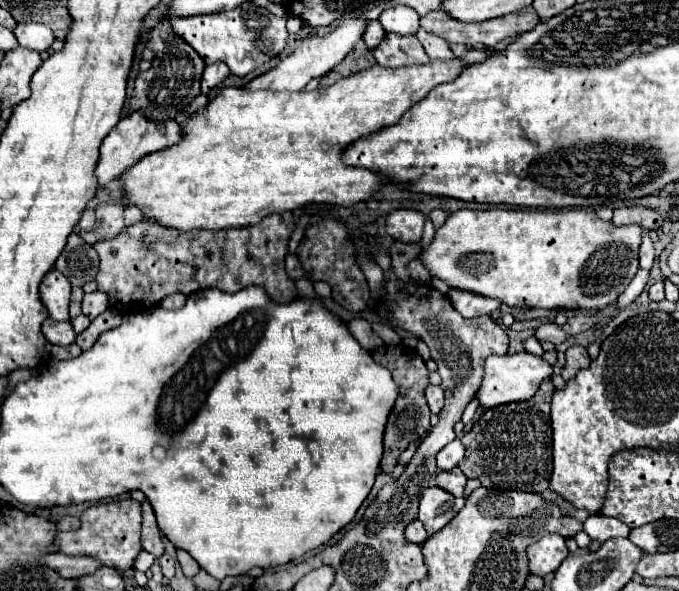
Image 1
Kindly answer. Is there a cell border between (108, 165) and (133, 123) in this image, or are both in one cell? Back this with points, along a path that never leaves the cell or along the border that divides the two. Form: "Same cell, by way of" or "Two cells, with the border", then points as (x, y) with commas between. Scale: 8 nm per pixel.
Same cell, by way of (118, 152)

